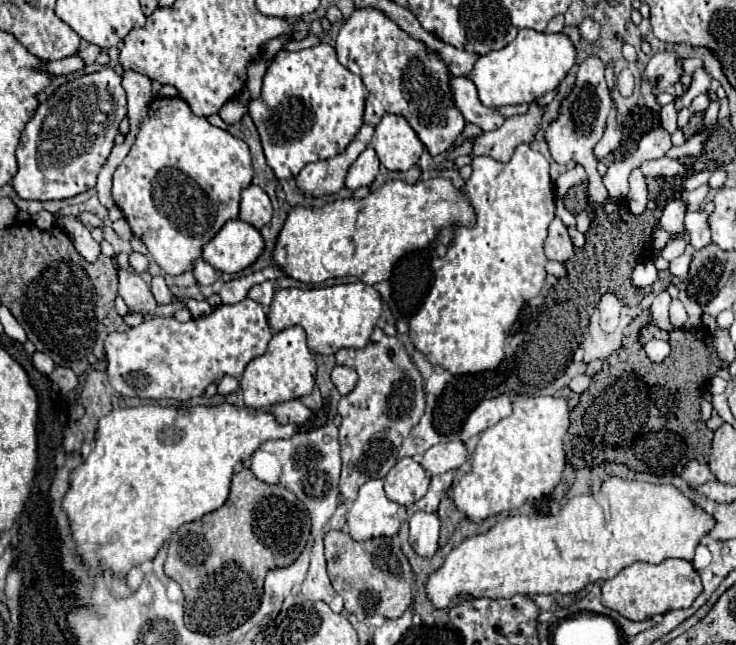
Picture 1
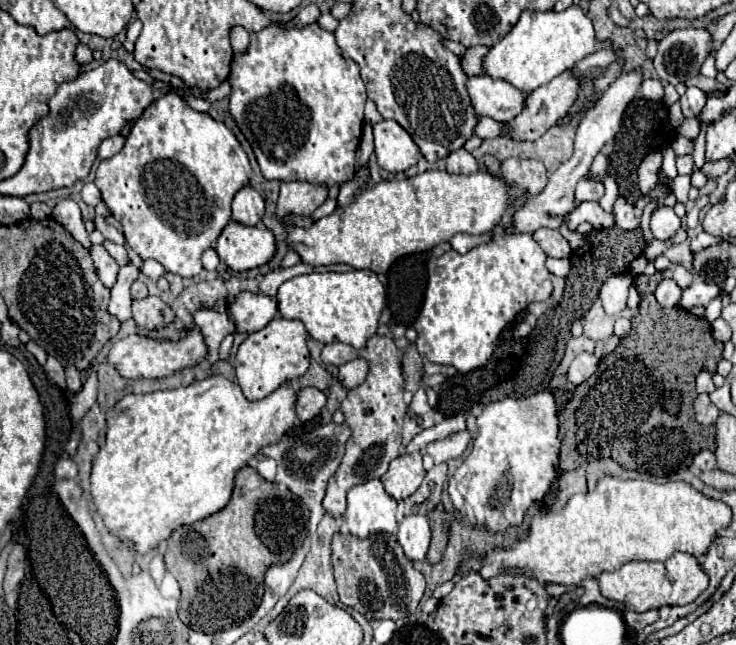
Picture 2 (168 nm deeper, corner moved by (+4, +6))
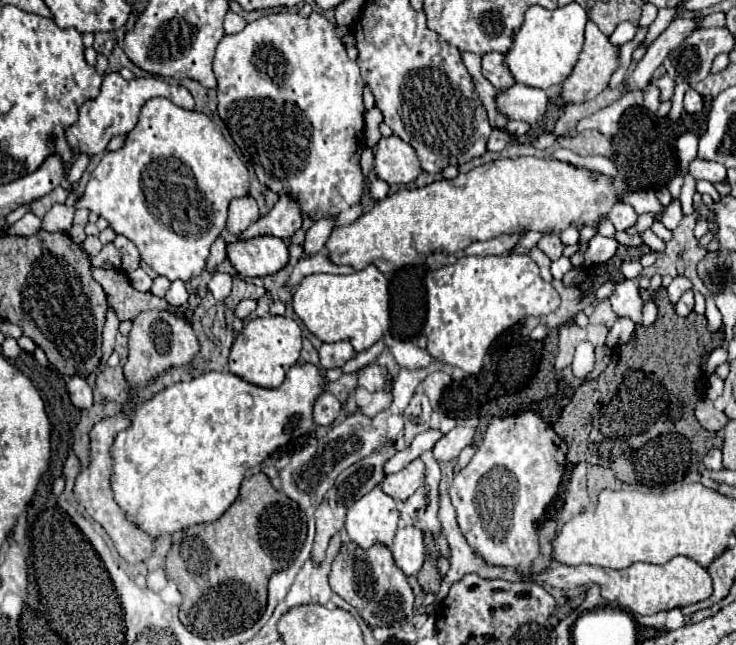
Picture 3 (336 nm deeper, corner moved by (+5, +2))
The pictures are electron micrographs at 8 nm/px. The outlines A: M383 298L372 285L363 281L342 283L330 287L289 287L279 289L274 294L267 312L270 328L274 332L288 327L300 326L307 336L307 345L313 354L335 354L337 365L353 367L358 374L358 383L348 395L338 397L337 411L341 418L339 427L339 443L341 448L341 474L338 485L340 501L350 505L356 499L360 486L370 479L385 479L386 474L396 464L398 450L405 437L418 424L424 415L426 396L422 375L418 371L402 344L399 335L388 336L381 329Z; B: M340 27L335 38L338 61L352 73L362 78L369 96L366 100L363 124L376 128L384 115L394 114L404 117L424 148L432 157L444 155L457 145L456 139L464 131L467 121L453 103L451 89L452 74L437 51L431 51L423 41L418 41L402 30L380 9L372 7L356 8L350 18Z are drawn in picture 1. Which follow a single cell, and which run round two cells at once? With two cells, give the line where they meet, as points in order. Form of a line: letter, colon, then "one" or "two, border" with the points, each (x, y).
A: two, border (379, 325), (371, 332), (366, 345), (362, 348), (344, 347), (334, 353)
B: one

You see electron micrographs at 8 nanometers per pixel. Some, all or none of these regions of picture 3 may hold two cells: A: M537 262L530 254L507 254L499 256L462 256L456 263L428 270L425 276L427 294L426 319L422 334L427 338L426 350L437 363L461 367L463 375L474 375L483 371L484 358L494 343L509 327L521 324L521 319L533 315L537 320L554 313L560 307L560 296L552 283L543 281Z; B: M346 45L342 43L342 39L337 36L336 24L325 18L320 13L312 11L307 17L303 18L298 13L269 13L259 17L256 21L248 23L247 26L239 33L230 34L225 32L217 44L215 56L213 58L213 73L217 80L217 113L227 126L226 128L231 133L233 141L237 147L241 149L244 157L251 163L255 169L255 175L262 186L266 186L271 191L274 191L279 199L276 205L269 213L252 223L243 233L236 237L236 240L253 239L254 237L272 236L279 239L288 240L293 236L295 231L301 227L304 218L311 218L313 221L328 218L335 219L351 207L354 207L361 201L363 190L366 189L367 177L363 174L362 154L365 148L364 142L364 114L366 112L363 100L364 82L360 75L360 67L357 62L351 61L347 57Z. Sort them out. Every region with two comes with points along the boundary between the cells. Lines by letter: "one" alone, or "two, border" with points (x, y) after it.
A: one
B: two, border (279, 196), (286, 194), (295, 199), (298, 202), (300, 213), (304, 217)

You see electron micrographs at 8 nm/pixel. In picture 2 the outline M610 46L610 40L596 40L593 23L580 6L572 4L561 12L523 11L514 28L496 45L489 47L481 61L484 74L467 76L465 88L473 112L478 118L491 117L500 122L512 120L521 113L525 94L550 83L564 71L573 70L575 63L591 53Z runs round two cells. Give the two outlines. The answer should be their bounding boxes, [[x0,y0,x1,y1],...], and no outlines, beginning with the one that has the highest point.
[[481,4,610,94],[465,75,525,122]]

